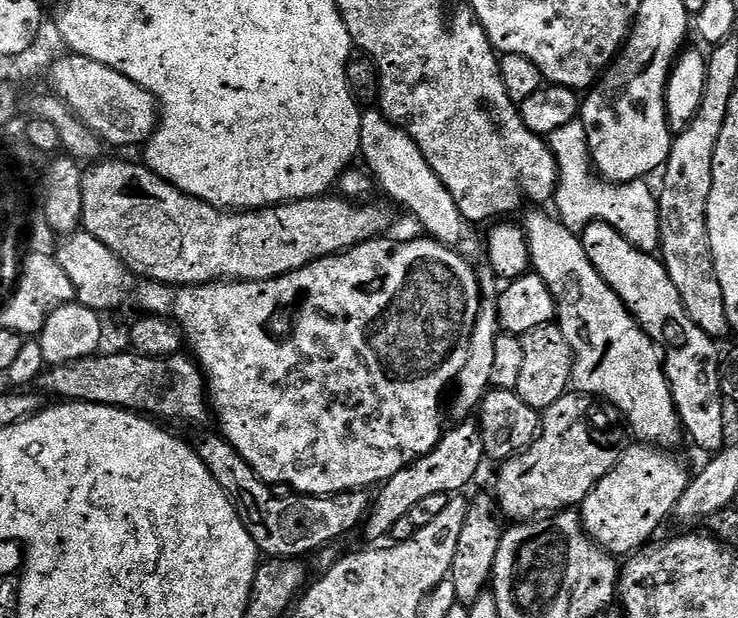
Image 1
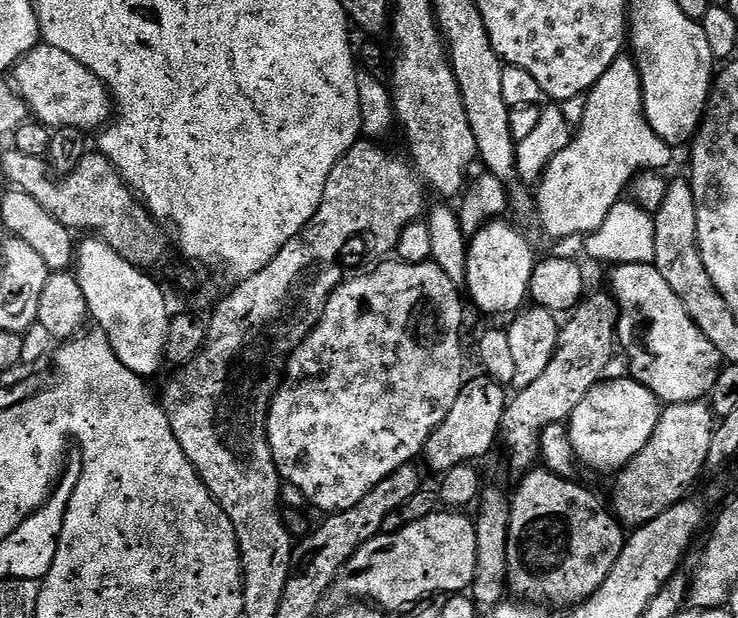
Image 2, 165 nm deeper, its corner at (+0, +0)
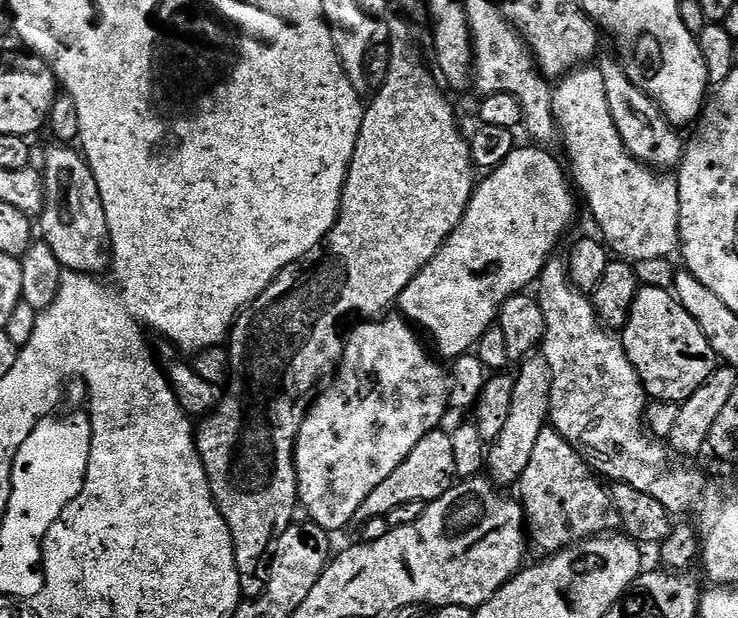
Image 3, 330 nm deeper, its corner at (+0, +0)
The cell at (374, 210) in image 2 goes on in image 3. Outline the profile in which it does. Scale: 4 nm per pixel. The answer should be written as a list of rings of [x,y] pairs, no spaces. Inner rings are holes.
[[[404,19],[405,21],[394,20],[386,28],[386,36],[390,41],[388,44],[388,49],[390,50],[390,74],[386,78],[384,85],[375,89],[373,96],[376,97],[373,98],[372,104],[370,100],[370,103],[365,107],[362,130],[358,134],[358,146],[354,150],[354,158],[348,167],[348,178],[344,183],[344,193],[340,199],[340,217],[337,218],[336,224],[328,234],[328,237],[332,240],[332,248],[323,241],[313,252],[306,253],[301,260],[298,260],[298,266],[294,266],[294,282],[292,282],[292,286],[286,292],[276,294],[276,298],[262,299],[262,302],[259,302],[264,310],[272,310],[270,314],[266,314],[260,320],[260,324],[258,324],[258,316],[251,310],[250,314],[246,314],[246,318],[237,316],[235,324],[238,326],[238,330],[231,330],[230,339],[233,342],[238,342],[238,344],[246,344],[246,346],[244,348],[227,348],[230,366],[235,370],[230,383],[227,385],[227,388],[229,387],[228,392],[226,388],[226,391],[221,395],[220,403],[212,411],[211,416],[203,417],[194,432],[196,449],[200,455],[201,462],[204,463],[212,497],[216,500],[218,510],[232,535],[232,545],[236,555],[236,569],[240,575],[240,591],[248,598],[255,598],[264,593],[264,588],[268,584],[268,572],[265,568],[266,561],[273,551],[276,539],[293,523],[291,514],[298,503],[296,495],[296,439],[300,433],[305,414],[311,407],[311,401],[317,395],[318,389],[329,378],[337,375],[338,365],[344,358],[345,336],[353,323],[352,316],[360,316],[356,318],[365,318],[367,321],[374,320],[383,317],[389,311],[387,308],[391,304],[393,307],[399,301],[402,290],[406,290],[406,286],[410,286],[410,282],[414,282],[417,274],[435,258],[438,250],[450,238],[450,234],[456,231],[466,214],[468,204],[472,201],[472,194],[478,183],[478,176],[475,176],[477,173],[474,171],[472,162],[469,137],[460,133],[460,124],[456,121],[456,112],[452,109],[451,102],[444,97],[445,89],[443,87],[440,89],[436,85],[436,80],[432,77],[433,69],[431,67],[428,69],[424,65],[424,56],[420,53],[419,46],[412,41],[412,28],[407,24],[409,21],[407,19]],[[348,286],[352,286],[356,292],[352,292],[352,294],[344,296],[344,300],[336,302],[334,294],[348,288]]]

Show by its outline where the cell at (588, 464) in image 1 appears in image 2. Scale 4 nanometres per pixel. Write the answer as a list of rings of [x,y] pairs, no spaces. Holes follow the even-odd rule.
[[[605,379],[597,384],[594,390],[590,390],[590,394],[586,394],[586,398],[583,398],[582,402],[574,407],[566,423],[568,437],[574,446],[577,461],[583,467],[585,464],[586,467],[593,468],[596,472],[612,472],[611,474],[616,474],[640,453],[642,446],[646,446],[646,442],[650,442],[650,434],[654,434],[654,430],[660,421],[662,401],[649,388],[642,386],[634,379],[612,379]]]

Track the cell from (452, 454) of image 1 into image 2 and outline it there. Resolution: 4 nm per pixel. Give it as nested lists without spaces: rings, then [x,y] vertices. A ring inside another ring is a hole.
[[[484,374],[477,380],[469,379],[460,389],[460,397],[450,406],[450,414],[434,430],[434,434],[424,443],[422,460],[425,460],[437,474],[449,472],[460,464],[480,462],[484,455],[497,446],[500,434],[500,420],[506,407],[505,385],[496,384],[495,381]]]

